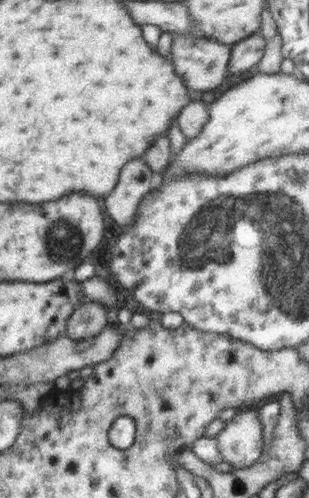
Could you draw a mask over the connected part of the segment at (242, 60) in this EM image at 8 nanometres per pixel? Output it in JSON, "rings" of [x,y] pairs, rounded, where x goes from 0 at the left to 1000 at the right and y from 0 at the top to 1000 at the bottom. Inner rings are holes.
{"rings":[[[832,66],[761,84],[744,114],[744,145],[761,151],[806,147],[819,131],[845,131],[851,98],[858,98],[858,76]]]}

